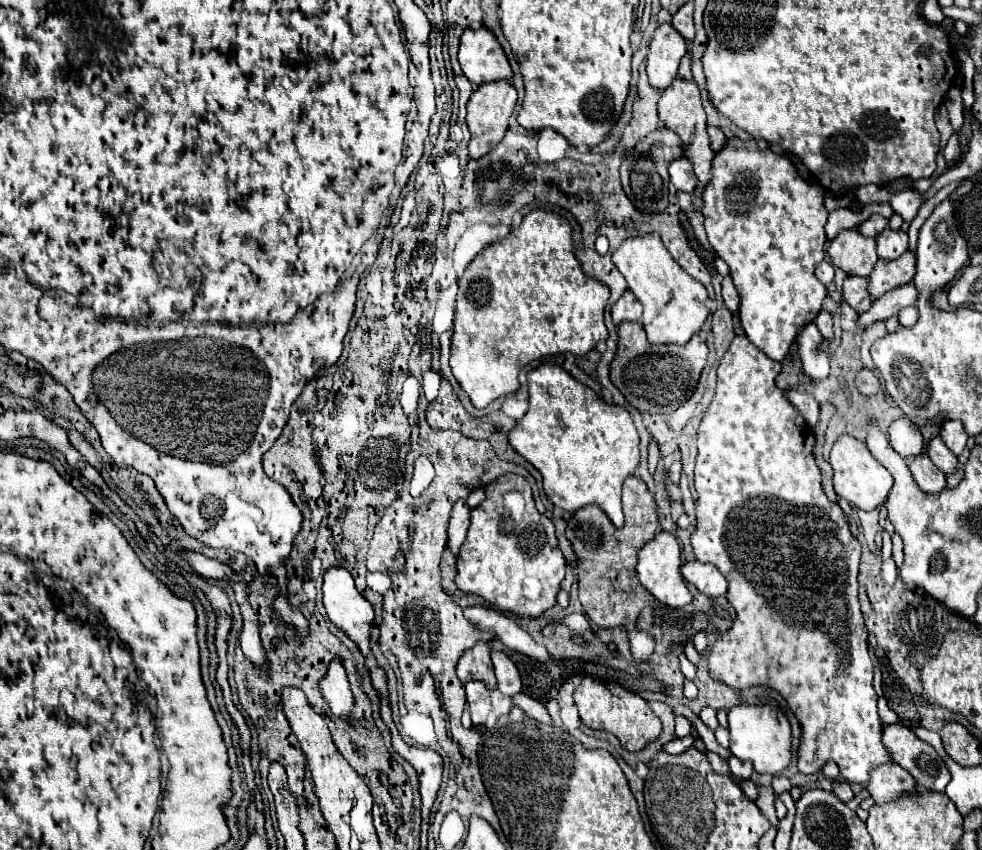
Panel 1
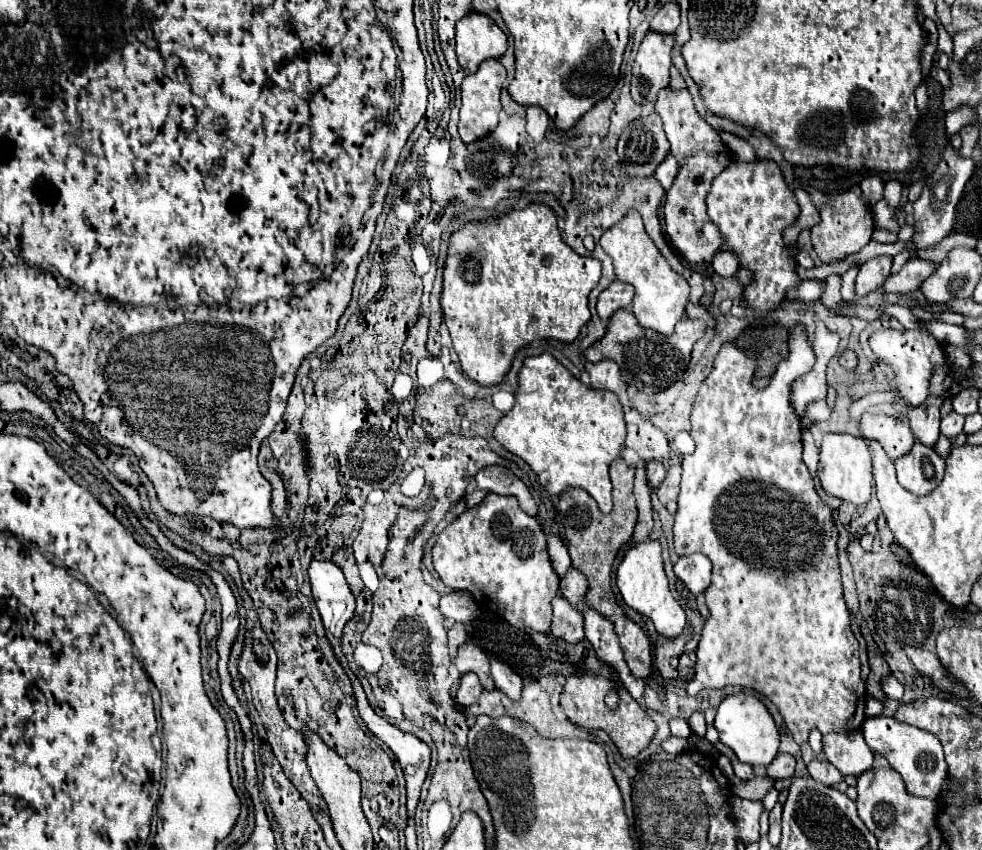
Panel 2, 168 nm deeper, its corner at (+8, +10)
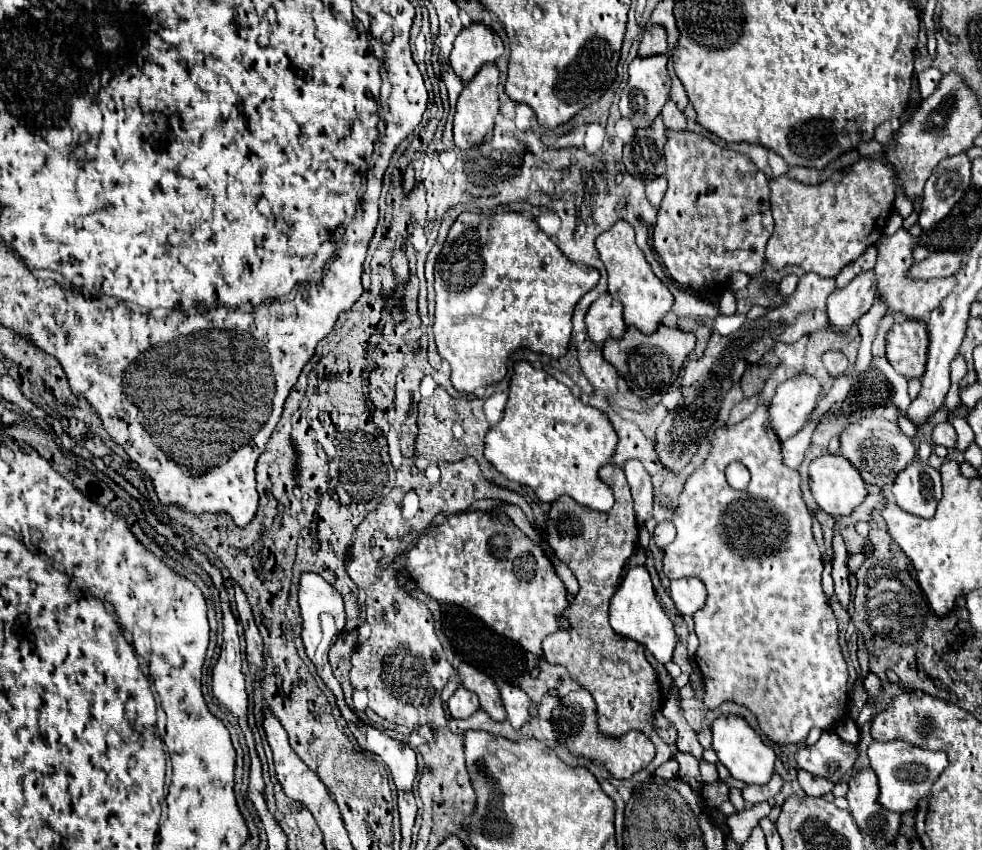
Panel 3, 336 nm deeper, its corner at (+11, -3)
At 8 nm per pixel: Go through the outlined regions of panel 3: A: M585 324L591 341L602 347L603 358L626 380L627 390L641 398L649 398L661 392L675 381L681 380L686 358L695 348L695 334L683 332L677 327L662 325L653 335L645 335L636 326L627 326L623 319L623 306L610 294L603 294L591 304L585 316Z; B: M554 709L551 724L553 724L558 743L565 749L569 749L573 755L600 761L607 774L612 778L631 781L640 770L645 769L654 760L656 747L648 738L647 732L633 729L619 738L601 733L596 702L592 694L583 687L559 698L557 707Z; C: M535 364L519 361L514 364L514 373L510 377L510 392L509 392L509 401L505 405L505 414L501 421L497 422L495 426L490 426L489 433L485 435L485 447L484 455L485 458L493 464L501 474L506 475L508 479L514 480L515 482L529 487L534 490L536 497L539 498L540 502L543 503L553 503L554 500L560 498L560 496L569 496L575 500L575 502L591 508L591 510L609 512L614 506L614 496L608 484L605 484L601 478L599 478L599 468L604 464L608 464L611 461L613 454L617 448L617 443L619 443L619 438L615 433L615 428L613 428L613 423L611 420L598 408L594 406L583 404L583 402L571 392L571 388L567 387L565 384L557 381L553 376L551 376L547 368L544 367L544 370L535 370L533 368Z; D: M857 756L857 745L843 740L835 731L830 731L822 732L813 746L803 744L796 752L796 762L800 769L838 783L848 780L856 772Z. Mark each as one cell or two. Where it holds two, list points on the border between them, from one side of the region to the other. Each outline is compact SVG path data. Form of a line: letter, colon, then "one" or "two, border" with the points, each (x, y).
A: two, border (627, 326), (620, 337), (609, 337), (602, 346)
B: one
C: one
D: one

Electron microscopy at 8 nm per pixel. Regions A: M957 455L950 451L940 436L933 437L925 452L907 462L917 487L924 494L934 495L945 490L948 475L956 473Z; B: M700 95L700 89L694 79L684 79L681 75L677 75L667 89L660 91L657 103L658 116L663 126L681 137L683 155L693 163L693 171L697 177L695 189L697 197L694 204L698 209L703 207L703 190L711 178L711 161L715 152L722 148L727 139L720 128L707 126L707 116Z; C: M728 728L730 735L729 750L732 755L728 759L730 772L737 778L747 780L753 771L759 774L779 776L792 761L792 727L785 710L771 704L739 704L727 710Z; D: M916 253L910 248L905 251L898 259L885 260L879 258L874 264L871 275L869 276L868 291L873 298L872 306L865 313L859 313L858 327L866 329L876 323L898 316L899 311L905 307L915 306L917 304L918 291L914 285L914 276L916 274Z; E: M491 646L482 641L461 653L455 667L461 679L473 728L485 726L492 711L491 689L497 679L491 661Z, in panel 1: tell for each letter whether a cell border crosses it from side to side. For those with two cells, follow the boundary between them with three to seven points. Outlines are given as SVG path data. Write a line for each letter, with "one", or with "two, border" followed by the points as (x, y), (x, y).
A: two, border (925, 451), (927, 456), (945, 476)
B: two, border (707, 126), (706, 134), (710, 141), (710, 147), (714, 152)
C: two, border (732, 755), (741, 760), (747, 760), (754, 770)
D: two, border (912, 282), (891, 288), (873, 300)
E: two, border (463, 684), (469, 679), (479, 679), (491, 688)

